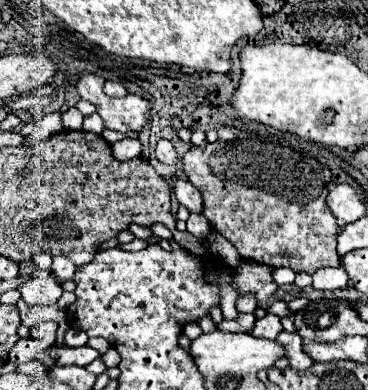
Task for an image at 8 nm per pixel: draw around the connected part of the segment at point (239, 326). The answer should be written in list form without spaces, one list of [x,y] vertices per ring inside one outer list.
[[[240,314],[236,320],[222,320],[218,328],[222,332],[250,332],[254,322],[256,322],[254,314]]]

